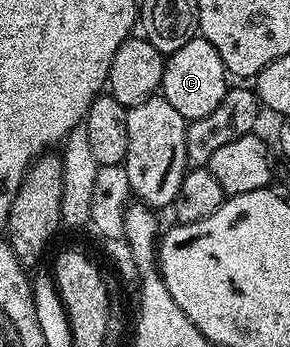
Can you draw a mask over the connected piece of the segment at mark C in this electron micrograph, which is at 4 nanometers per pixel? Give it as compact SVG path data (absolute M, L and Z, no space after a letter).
M200 35L193 37L188 43L184 43L184 47L180 47L180 51L169 54L165 62L160 96L168 99L168 103L172 103L176 111L180 111L185 121L189 123L196 119L204 119L204 115L209 115L216 111L216 107L220 107L220 103L226 97L228 74L212 43L208 43Z

